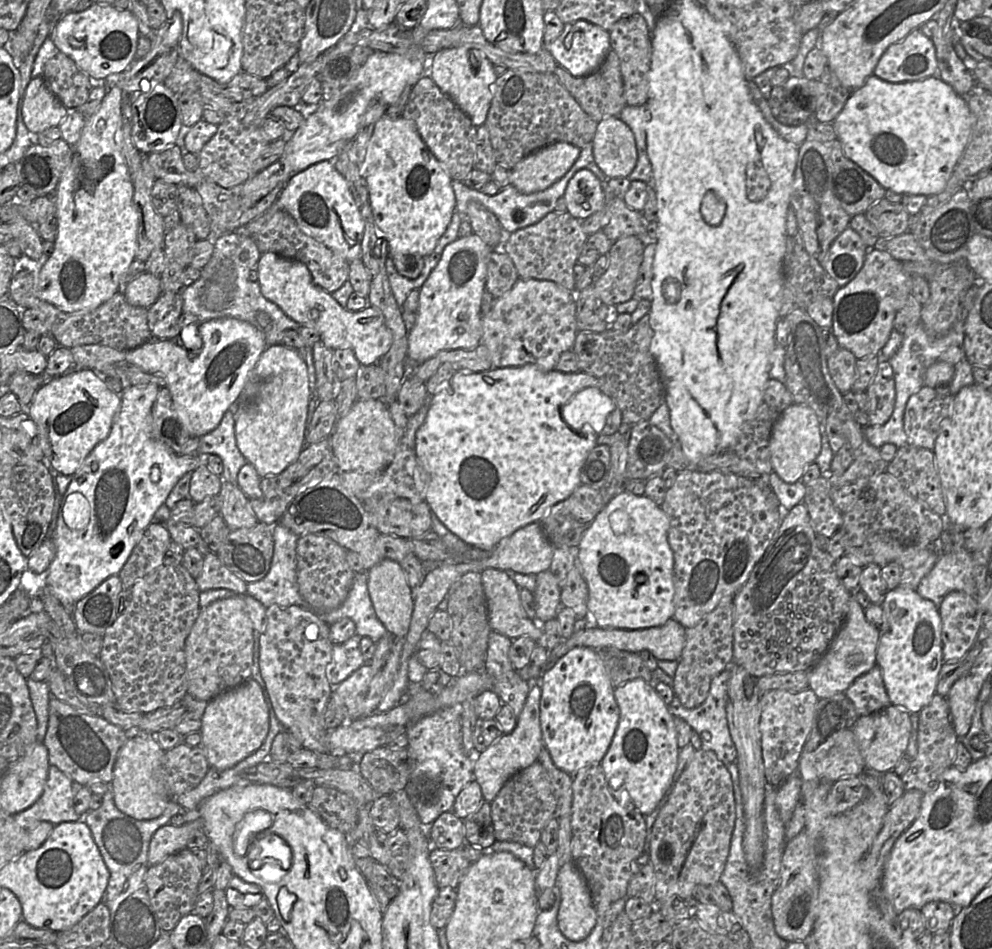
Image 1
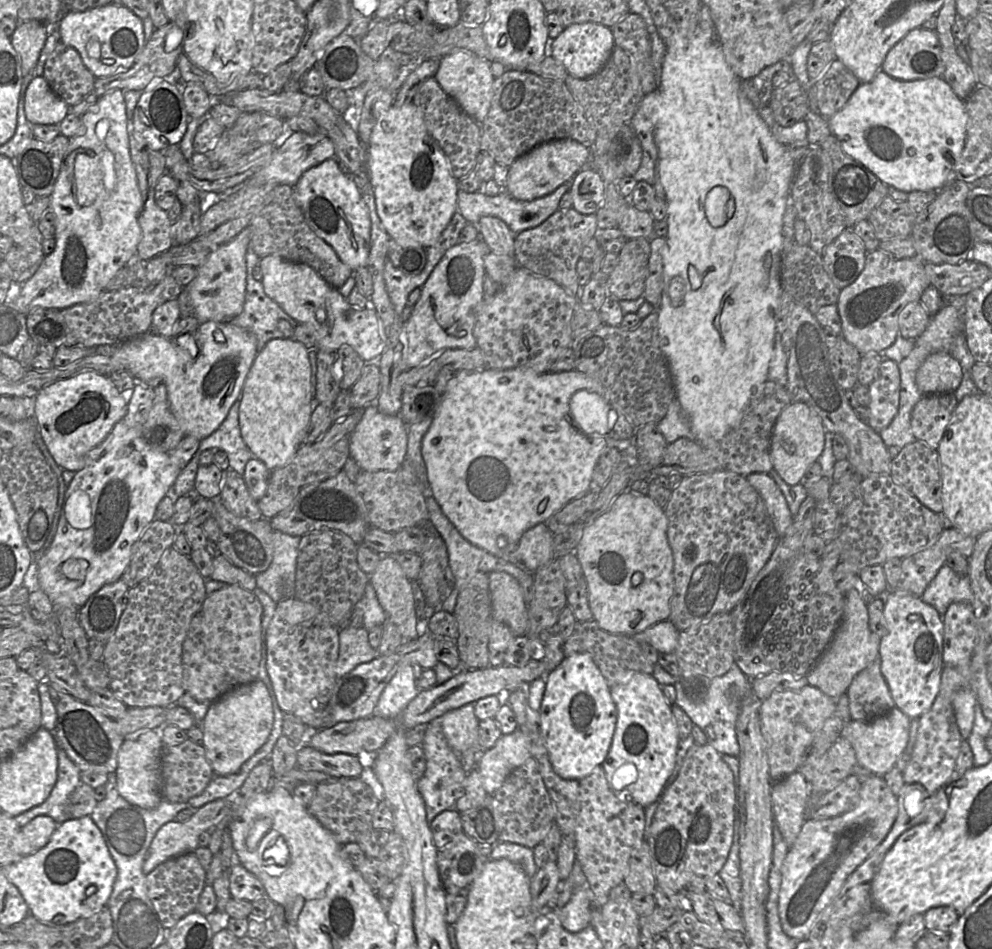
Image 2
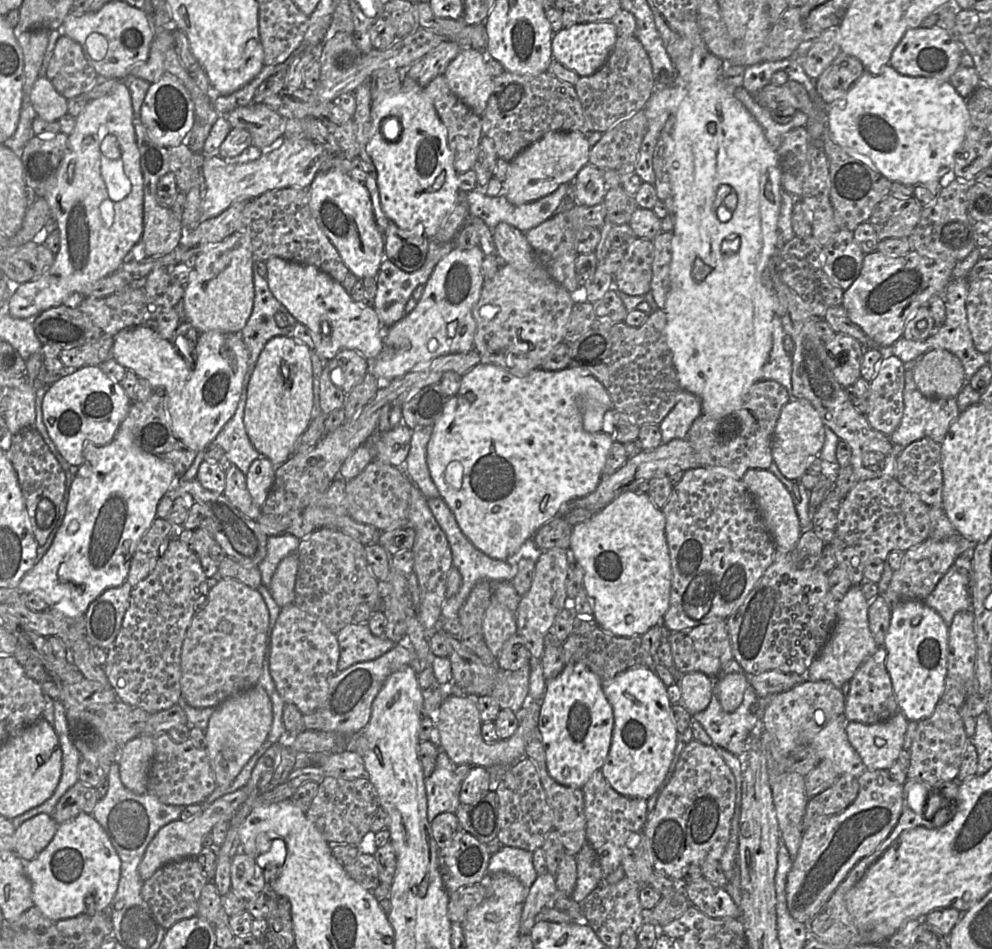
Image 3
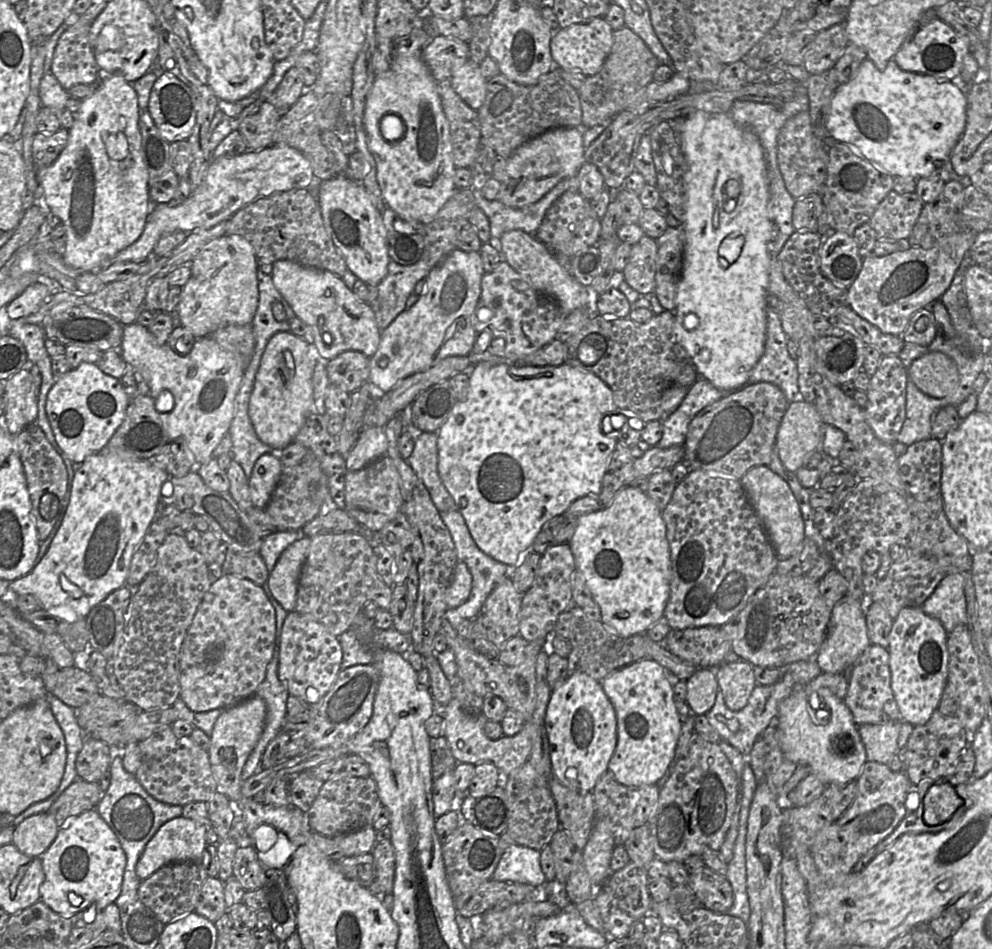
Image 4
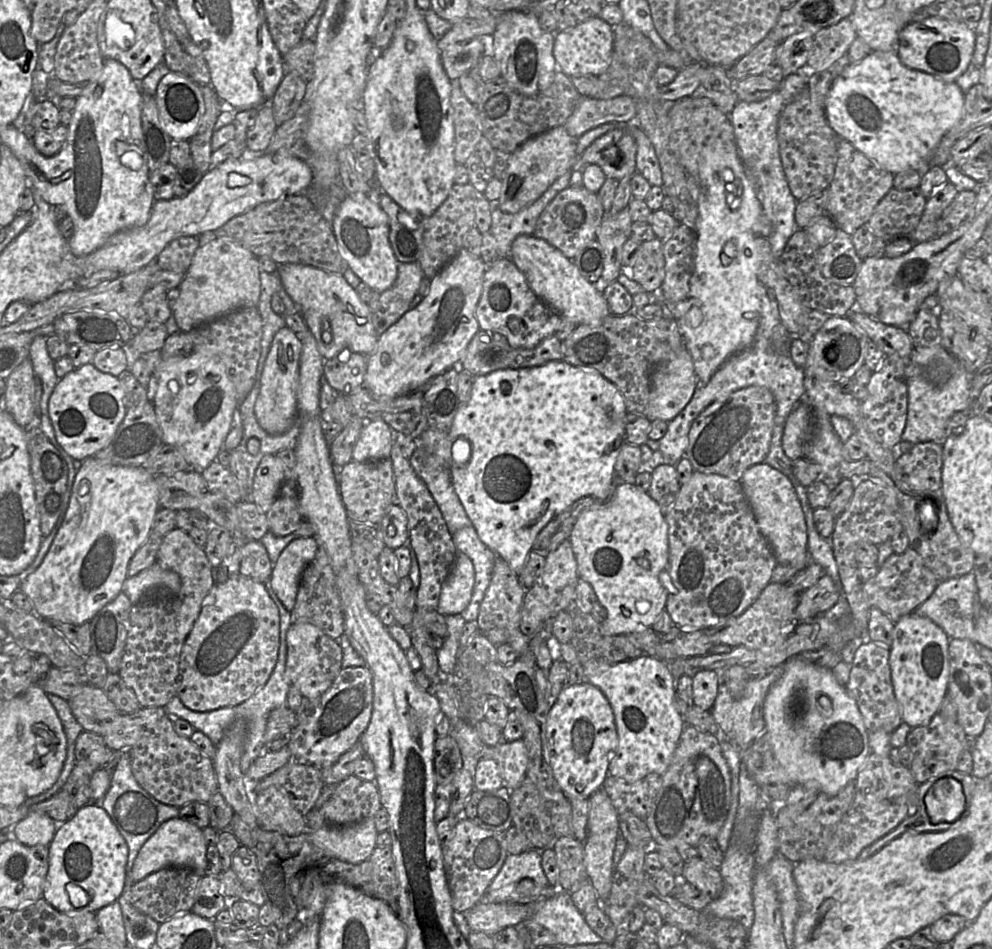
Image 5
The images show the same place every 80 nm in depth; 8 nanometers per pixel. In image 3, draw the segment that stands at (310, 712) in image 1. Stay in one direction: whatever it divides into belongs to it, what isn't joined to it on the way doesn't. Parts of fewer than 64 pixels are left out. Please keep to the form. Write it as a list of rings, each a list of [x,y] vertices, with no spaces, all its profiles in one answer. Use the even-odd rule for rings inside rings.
[[[291,603],[281,607],[270,643],[269,671],[283,702],[295,705],[303,715],[316,711],[326,699],[330,681],[338,673],[337,635],[317,616]]]

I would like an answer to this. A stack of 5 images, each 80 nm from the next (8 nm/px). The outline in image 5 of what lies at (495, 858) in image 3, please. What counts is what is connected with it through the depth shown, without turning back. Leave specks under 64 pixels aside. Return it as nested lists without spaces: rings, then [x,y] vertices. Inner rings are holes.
[[[533,848],[520,854],[508,854],[486,891],[499,889],[525,878],[532,879],[541,887],[547,886],[548,880],[541,866],[543,850]]]

